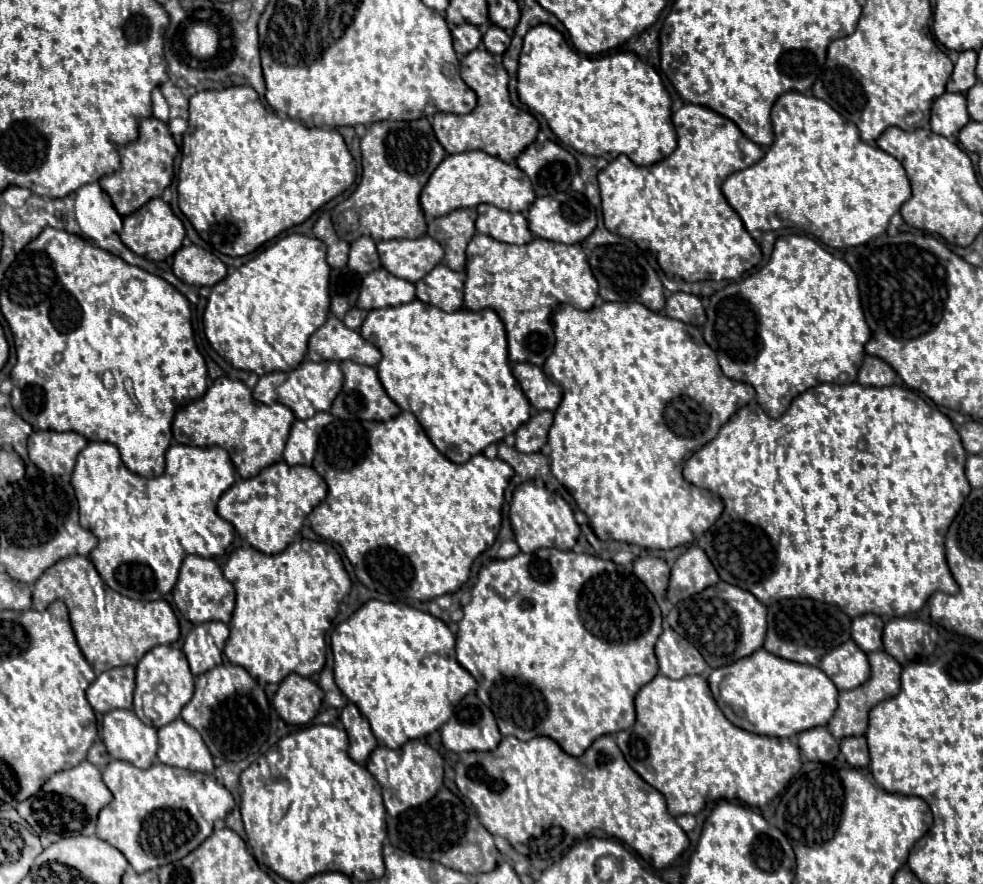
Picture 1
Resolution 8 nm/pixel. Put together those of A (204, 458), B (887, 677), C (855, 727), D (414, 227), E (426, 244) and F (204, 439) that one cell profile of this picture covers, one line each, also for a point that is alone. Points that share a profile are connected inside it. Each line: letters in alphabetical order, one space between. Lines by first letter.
A
B C
D
E
F

